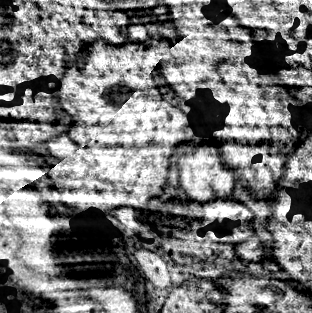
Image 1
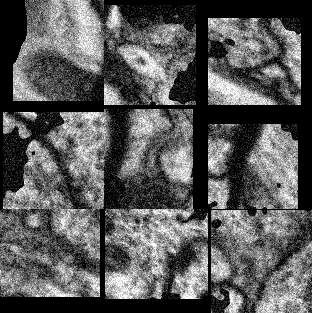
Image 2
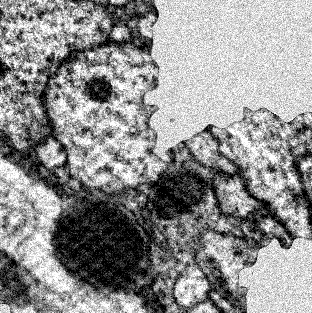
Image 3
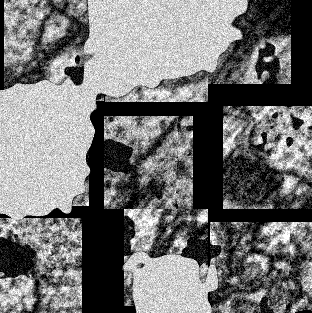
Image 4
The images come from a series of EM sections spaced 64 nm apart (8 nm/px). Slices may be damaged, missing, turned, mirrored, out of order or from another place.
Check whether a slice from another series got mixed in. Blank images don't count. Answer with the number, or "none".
none

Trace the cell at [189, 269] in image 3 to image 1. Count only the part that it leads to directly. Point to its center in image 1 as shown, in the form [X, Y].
[197, 302]

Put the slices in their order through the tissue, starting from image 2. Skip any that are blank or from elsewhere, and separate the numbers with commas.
2, 1, 4, 3

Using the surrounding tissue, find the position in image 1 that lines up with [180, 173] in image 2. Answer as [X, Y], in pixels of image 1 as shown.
[199, 191]

